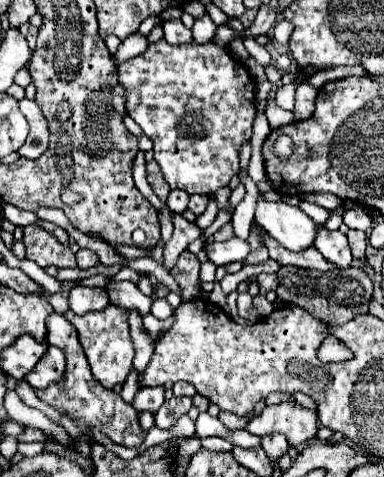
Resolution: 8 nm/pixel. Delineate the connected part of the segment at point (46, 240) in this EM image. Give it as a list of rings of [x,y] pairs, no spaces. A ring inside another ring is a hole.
[[[28,225],[24,229],[22,241],[26,245],[26,258],[36,262],[41,268],[46,265],[76,267],[76,258],[70,247],[63,246],[54,235],[36,225]]]

